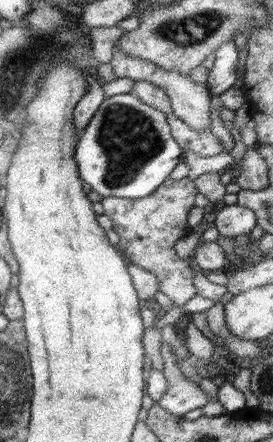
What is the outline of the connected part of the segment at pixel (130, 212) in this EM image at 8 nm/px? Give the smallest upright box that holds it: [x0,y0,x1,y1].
[100,177,198,306]

